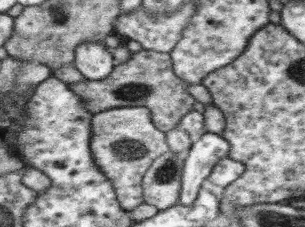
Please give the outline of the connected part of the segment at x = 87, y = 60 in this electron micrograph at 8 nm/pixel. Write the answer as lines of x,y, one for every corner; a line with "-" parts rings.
86,42
77,50
75,64
88,79
100,81
115,73
115,61
113,50
105,42

